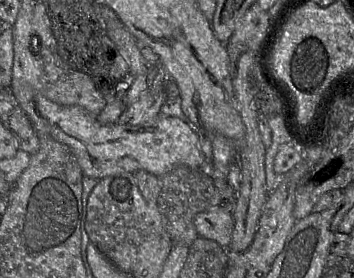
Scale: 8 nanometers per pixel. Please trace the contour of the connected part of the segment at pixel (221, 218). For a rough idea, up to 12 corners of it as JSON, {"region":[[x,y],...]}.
{"region":[[217,205],[196,214],[199,237],[229,247],[232,213]]}

